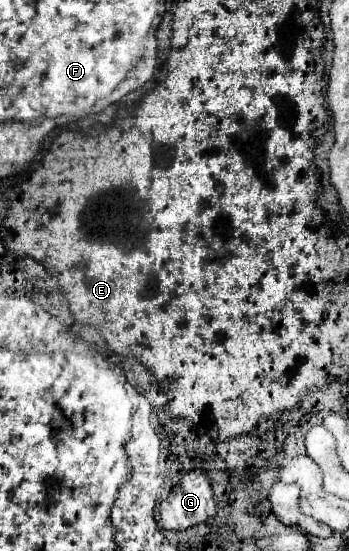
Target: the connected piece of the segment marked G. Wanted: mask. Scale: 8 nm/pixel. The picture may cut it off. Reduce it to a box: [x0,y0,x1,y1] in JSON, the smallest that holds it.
[160,469,216,531]

